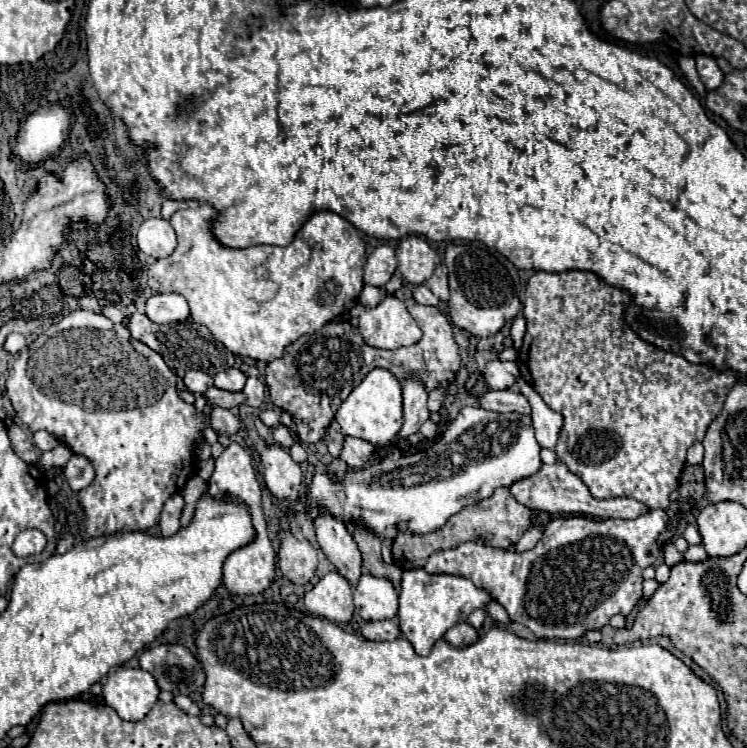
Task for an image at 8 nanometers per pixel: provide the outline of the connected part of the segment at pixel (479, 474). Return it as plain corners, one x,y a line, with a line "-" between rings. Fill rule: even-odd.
464,407
456,415
456,419
448,423
442,439
438,439
426,451
400,457
398,461
392,459
372,461
372,465
346,471
338,479
332,479
326,473
316,473
306,491
306,501
310,503
306,515
314,521
324,511
344,523
356,523
380,539
394,539
398,533
424,535
442,529
446,521
460,509
492,497
492,493
498,487
510,487
520,479
536,475
540,467
542,467
540,445
534,437
530,415
520,413
496,415
494,411
486,411
482,407

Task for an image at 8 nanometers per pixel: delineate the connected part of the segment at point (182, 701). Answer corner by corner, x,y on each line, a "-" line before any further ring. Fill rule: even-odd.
176,695
176,697
174,697
174,703
176,703
184,713
188,713
188,715
200,715
198,705
196,705
190,697
186,697
186,695

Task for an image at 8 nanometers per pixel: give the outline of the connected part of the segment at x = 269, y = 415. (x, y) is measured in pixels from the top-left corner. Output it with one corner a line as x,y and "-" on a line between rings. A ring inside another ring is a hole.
268,409
268,411
262,411
260,413
260,419
266,427
278,427
280,425
280,411
278,409

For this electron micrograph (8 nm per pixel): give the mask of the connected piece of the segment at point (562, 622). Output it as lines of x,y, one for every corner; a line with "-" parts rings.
650,509
636,519
594,519
586,515
556,517
546,525
542,541
538,541
532,551
504,551
468,541
458,549
434,553
424,569
430,575
448,573
470,577
478,589
486,589
490,597
508,611
512,621
526,625
538,639
578,639
590,629
604,627
612,615
628,615
634,609
642,597
640,573
648,565
654,565
654,559
660,555
656,537
666,529
666,523
668,515
664,509

